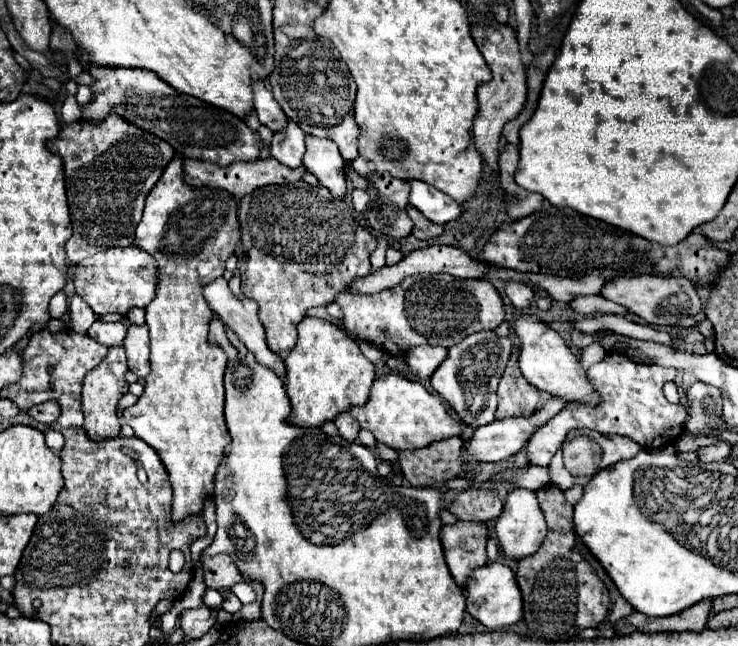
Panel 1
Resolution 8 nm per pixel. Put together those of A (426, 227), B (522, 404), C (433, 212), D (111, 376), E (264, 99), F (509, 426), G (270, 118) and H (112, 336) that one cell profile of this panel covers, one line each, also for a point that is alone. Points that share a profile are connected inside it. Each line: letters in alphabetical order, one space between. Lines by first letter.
A
B
C
D
E G
F
H

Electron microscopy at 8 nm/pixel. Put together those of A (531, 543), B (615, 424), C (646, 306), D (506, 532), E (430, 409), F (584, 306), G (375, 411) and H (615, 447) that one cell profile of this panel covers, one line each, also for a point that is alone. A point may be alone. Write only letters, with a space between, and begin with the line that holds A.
A D
B
C
E G
F
H

